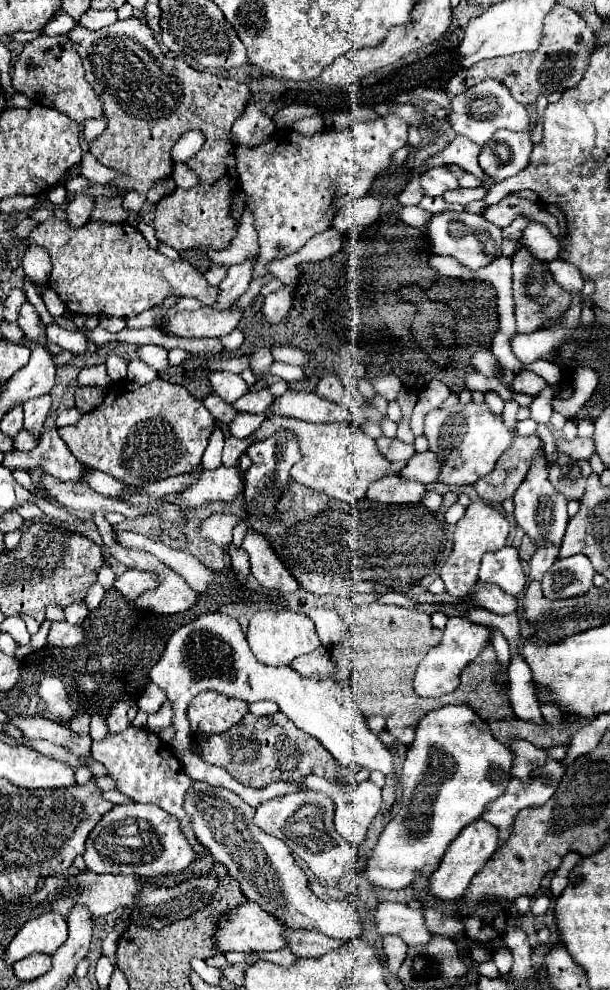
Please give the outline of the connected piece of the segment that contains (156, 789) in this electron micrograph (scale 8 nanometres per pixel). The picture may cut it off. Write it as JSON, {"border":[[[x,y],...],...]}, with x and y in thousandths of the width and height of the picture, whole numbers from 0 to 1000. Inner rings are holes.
{"border":[[[208,734],[195,742],[175,742],[169,748],[152,751],[149,761],[152,761],[156,769],[172,773],[175,785],[182,785],[189,789],[192,799],[198,799],[202,803],[208,803],[211,807],[218,807],[225,811],[254,811],[257,815],[287,823],[293,827],[293,837],[297,837],[300,845],[310,849],[310,854],[316,856],[323,868],[336,866],[343,862],[336,858],[336,854],[330,854],[330,849],[320,845],[316,835],[313,835],[313,825],[300,817],[303,801],[310,799],[316,789],[300,779],[297,771],[290,769],[290,765],[284,763],[284,759],[274,751],[267,753],[267,748],[244,736]]]}

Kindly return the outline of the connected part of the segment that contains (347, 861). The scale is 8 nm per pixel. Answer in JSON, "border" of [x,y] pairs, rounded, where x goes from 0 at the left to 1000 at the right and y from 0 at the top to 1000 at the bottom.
{"border":[[[487,799],[464,805],[441,807],[421,815],[421,831],[434,841],[461,847],[484,866],[497,868],[526,892],[556,888],[582,870],[582,858],[546,835],[549,813],[536,801]]]}

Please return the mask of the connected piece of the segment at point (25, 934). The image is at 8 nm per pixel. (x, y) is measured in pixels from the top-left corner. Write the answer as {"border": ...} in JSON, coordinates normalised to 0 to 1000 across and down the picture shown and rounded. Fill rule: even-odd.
{"border":[[[70,922],[34,936],[8,963],[8,975],[25,975],[51,963],[87,965],[110,948],[110,930],[93,922]]]}

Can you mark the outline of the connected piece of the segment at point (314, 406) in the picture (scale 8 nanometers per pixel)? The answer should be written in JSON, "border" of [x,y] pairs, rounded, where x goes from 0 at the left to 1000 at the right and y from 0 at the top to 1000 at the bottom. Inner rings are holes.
{"border":[[[474,393],[461,401],[451,401],[441,409],[441,417],[457,421],[480,421],[507,427],[546,427],[546,425],[575,425],[572,415],[562,409],[539,407],[536,403],[520,401],[516,397],[493,397]]]}

